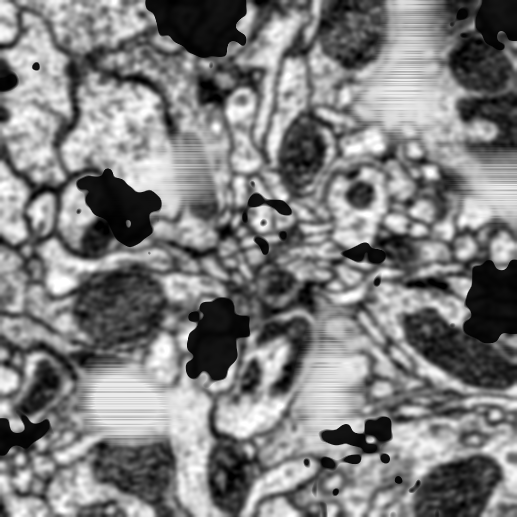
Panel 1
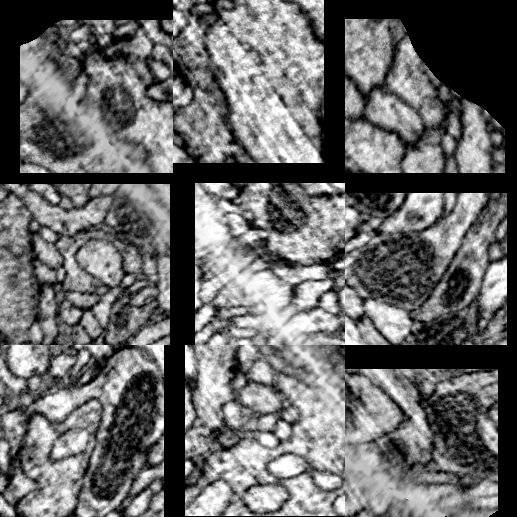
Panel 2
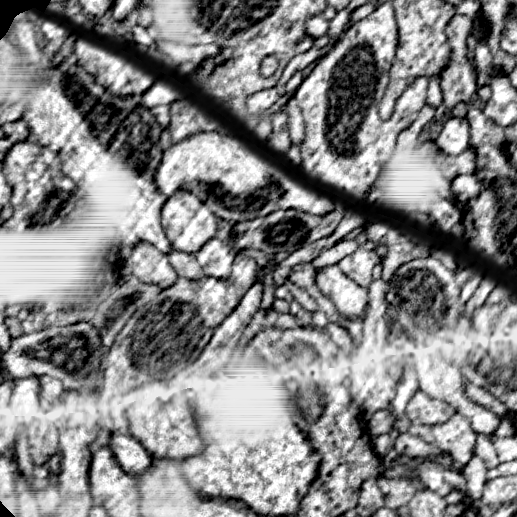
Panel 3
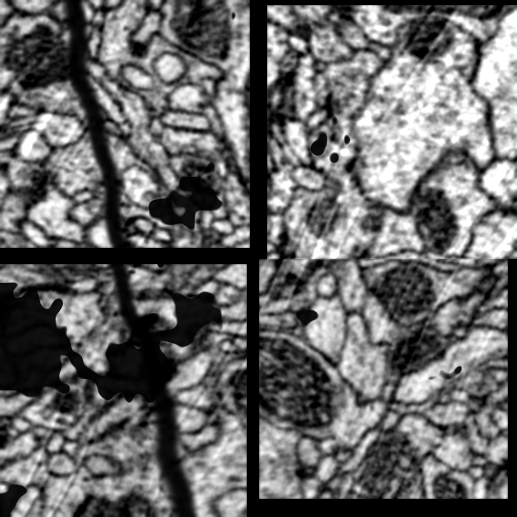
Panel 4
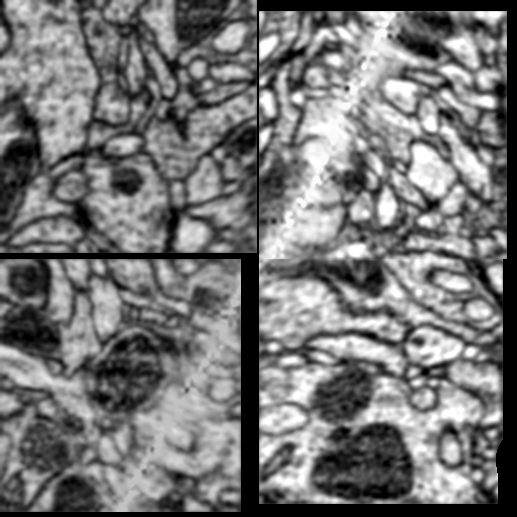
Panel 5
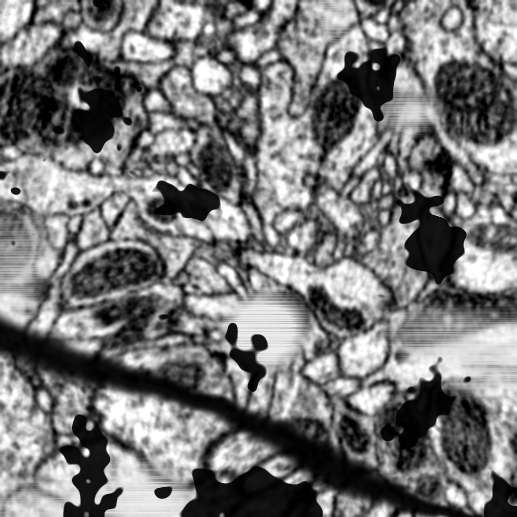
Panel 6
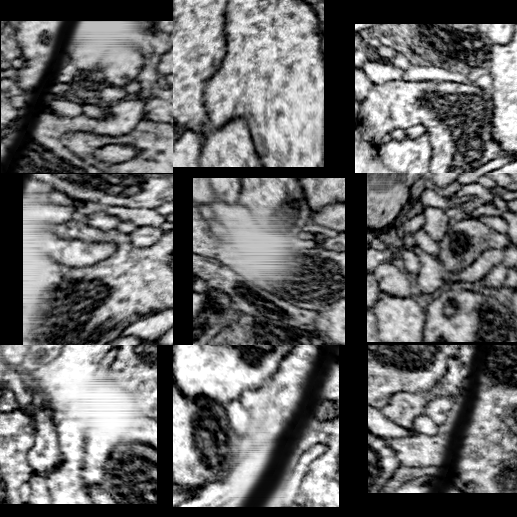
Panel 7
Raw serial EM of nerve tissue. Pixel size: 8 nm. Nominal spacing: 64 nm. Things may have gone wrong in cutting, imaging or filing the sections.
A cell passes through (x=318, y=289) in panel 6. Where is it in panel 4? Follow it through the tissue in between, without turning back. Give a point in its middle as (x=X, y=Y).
(x=289, y=383)

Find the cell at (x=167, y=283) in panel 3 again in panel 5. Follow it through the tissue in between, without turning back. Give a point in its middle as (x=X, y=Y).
(x=61, y=309)

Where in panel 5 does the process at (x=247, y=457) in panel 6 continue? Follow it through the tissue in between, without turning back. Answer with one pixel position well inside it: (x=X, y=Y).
(x=3, y=163)

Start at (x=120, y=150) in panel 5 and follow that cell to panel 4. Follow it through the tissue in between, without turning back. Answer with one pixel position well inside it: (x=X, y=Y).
(x=305, y=177)

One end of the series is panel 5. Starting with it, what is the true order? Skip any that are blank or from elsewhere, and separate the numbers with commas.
5, 4, 2, 7, 1, 3, 6

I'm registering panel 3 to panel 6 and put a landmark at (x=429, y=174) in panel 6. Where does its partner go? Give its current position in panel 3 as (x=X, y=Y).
(x=221, y=81)

